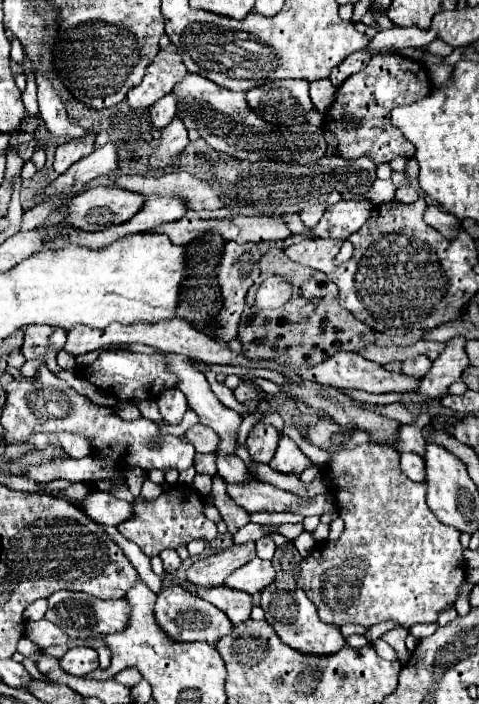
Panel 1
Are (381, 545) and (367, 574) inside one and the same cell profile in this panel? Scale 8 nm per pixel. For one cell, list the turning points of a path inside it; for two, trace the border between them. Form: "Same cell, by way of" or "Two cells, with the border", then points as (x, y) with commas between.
Same cell, by way of (379, 560)

